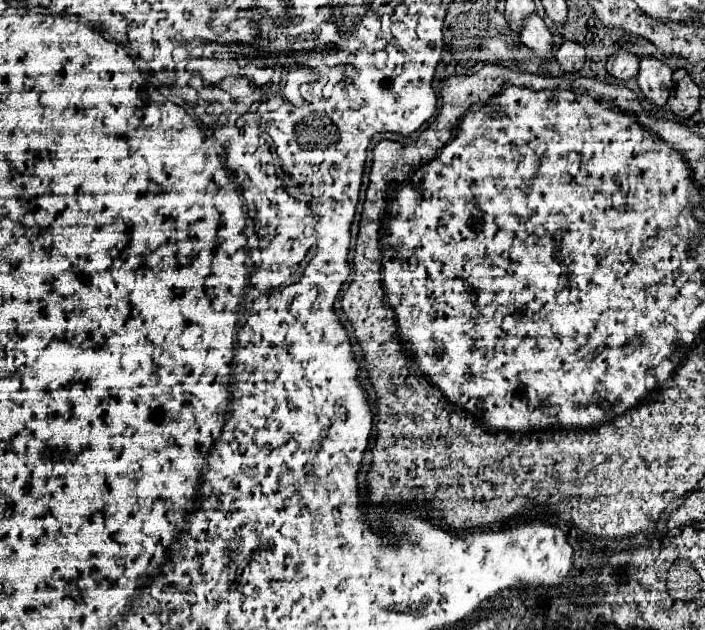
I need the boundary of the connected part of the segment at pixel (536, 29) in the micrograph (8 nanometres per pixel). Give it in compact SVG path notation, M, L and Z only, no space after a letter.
M531 12L527 20L523 22L523 30L519 30L519 40L521 44L533 48L539 58L549 60L549 50L553 46L553 34L547 30L543 18L537 12Z

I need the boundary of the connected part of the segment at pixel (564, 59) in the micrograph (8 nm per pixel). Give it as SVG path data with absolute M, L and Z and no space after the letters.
M565 40L557 50L557 62L563 72L577 72L585 62L585 46L575 40Z

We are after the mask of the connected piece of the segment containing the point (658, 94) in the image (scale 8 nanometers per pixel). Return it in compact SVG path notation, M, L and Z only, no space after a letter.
M643 56L639 62L637 82L639 82L639 88L643 90L645 98L655 102L657 106L665 106L669 92L673 88L671 74L673 74L673 70L663 60L653 58L653 56Z

